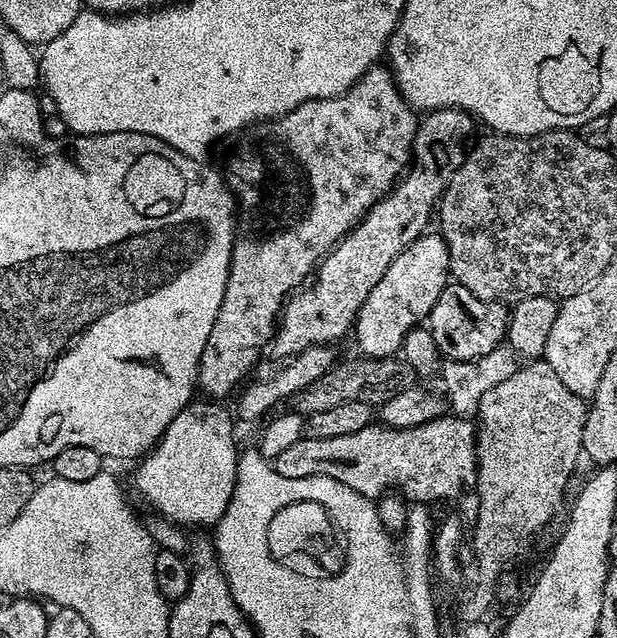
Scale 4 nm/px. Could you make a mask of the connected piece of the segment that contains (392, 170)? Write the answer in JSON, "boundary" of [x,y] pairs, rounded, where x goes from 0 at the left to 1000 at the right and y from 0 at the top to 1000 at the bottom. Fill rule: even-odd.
{"boundary":[[[601,105],[595,108],[561,144],[551,146],[546,152],[524,152],[489,161],[464,180],[439,190],[423,190],[407,197],[395,212],[402,215],[391,213],[387,216],[391,221],[384,224],[382,235],[376,240],[376,254],[370,259],[370,271],[366,270],[366,288],[376,298],[376,307],[382,310],[394,339],[395,334],[402,339],[402,348],[397,353],[394,348],[392,364],[384,370],[382,386],[376,390],[376,417],[366,444],[366,462],[360,469],[353,500],[347,500],[347,514],[340,519],[340,531],[334,531],[334,550],[327,550],[324,580],[318,589],[318,602],[326,618],[344,625],[363,625],[357,622],[366,621],[407,582],[408,571],[420,563],[421,552],[428,547],[428,539],[433,534],[436,539],[442,533],[451,514],[451,498],[459,486],[464,467],[488,445],[485,440],[498,431],[499,422],[502,428],[517,417],[525,401],[590,342],[592,334],[601,328],[603,321],[619,313],[634,299],[637,288],[650,282],[658,260],[666,254],[668,227],[674,221],[677,201],[677,177],[648,147],[648,138],[642,135],[634,107],[616,107]]]}

